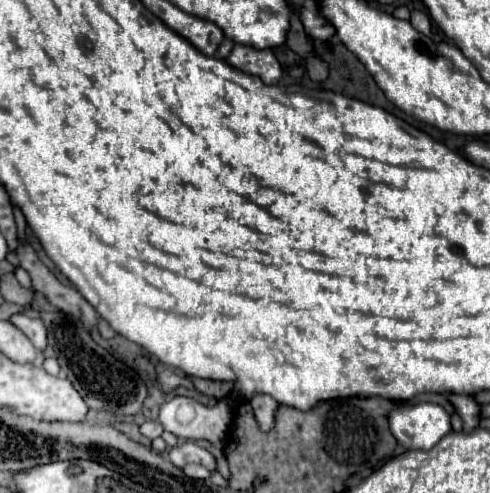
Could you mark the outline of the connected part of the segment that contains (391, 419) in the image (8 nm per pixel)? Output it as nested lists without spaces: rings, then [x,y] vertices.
[[[400,402],[398,408],[388,412],[388,424],[398,444],[406,450],[430,450],[452,430],[450,414],[434,402],[414,406]]]

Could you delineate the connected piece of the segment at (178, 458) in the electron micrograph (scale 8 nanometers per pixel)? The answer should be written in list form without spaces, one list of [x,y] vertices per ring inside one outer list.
[[[192,440],[174,446],[174,448],[168,452],[168,458],[170,458],[170,462],[174,462],[174,466],[178,466],[178,468],[184,468],[186,464],[192,462],[192,464],[202,464],[202,466],[206,466],[208,470],[216,470],[216,460],[214,460],[214,456],[212,456],[206,448],[198,446],[198,444],[192,442]]]

